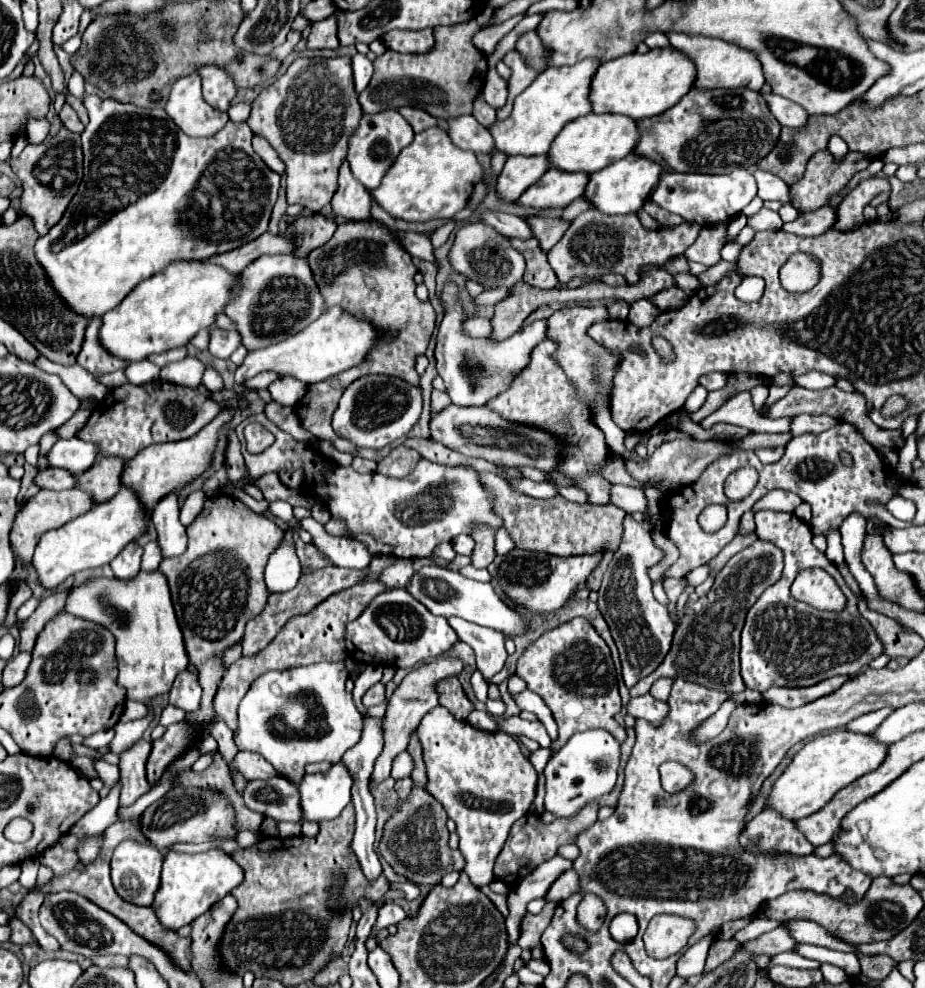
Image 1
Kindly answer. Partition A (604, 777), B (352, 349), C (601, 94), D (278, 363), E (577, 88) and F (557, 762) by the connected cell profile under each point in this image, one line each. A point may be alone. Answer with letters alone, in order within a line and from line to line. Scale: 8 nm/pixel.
A F
B D
C
E

